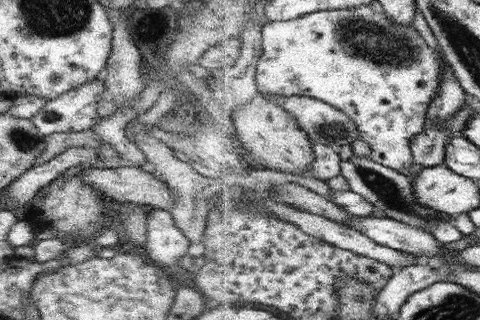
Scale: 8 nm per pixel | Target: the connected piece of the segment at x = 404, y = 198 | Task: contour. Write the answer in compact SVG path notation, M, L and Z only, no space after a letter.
M352 155L350 159L343 160L342 176L349 182L350 190L366 197L370 202L376 205L378 211L385 213L386 217L394 218L411 224L416 222L419 228L431 230L429 220L456 220L455 215L445 213L444 211L430 208L420 202L417 192L415 191L415 178L406 176L394 168L388 168L384 164L376 162L370 156L360 157Z

